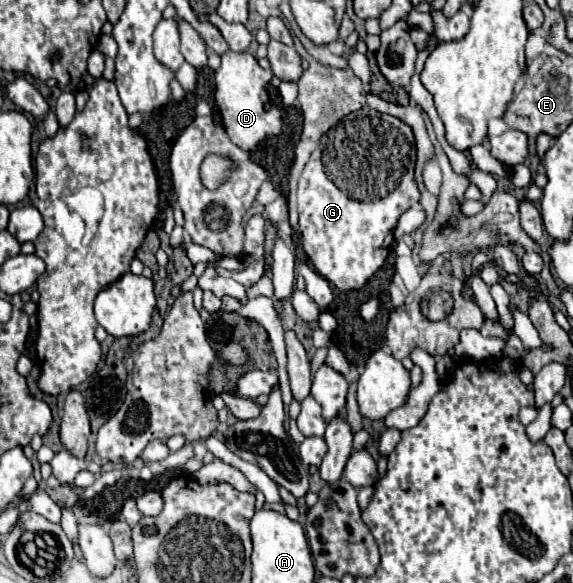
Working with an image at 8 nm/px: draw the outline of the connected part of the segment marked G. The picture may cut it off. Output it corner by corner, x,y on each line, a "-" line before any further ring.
372,108
344,116
328,130
302,168
296,190
302,248
320,276
338,290
358,290
386,262
400,216
418,204
412,128

